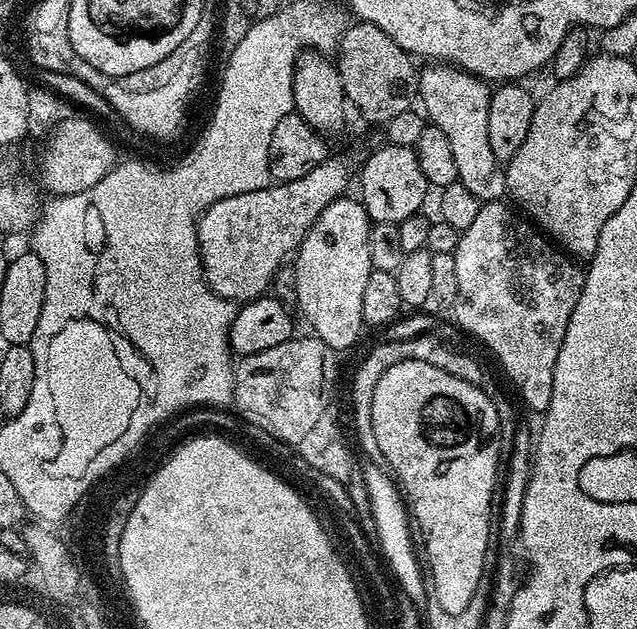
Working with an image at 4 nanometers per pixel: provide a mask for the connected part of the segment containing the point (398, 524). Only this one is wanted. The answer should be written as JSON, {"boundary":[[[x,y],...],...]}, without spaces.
{"boundary":[[[364,461],[362,468],[375,521],[374,537],[379,538],[379,546],[383,549],[383,558],[391,565],[391,570],[395,573],[396,580],[394,579],[394,581],[401,591],[402,597],[408,598],[416,608],[423,608],[423,605],[429,602],[429,586],[425,581],[425,570],[421,565],[420,555],[419,558],[415,555],[417,542],[416,539],[415,542],[411,539],[413,522],[409,517],[409,507],[394,477],[380,463]]]}

